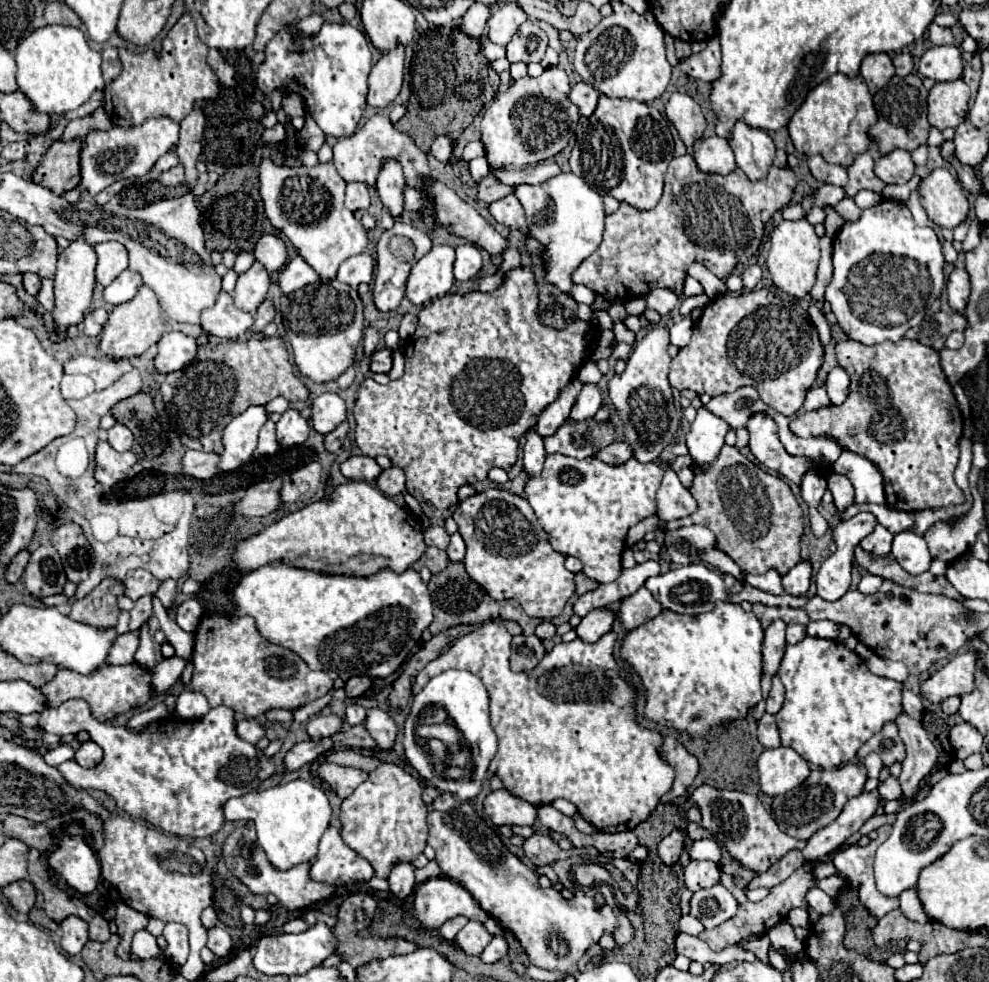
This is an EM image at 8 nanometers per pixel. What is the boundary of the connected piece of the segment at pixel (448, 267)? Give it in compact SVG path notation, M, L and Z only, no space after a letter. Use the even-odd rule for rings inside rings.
M434 245L414 267L408 277L406 297L422 305L434 297L444 297L454 285L454 247Z

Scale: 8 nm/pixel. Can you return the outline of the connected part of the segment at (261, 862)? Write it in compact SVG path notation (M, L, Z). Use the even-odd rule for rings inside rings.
M248 823L246 827L238 827L234 829L224 847L222 847L222 855L224 855L224 861L226 861L226 867L232 871L234 877L238 877L252 893L262 893L262 895L268 895L268 893L274 893L278 897L278 901L288 909L288 911L294 911L294 909L302 909L302 907L308 907L320 899L326 899L330 897L336 887L330 885L330 883L318 883L318 881L312 881L308 871L310 871L310 863L300 863L288 871L280 871L276 869L266 853L262 851L262 847L258 845L256 841L256 831L252 827L252 823Z

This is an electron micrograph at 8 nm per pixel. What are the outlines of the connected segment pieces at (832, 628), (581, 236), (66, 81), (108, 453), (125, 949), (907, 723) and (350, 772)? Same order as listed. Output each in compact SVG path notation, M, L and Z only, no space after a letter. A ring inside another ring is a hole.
M812 621L808 625L808 635L822 639L838 639L838 625L832 621Z
M560 173L540 185L518 185L514 189L514 195L518 195L526 211L526 221L530 223L530 237L538 239L548 251L548 259L544 261L548 283L556 285L560 291L568 293L574 299L592 299L590 291L576 291L570 275L576 265L584 257L588 257L602 241L606 217L602 197L574 173Z
M48 25L28 35L14 53L20 91L34 103L40 113L66 113L84 105L96 89L104 89L102 53L88 45L88 37L66 25Z
M100 441L96 447L96 481L106 485L106 487L114 487L122 481L128 479L128 471L134 467L136 463L136 455L130 451L118 453L114 451L108 441Z
M118 903L118 913L116 913L116 923L118 923L118 935L120 935L120 945L118 945L118 955L122 959L130 957L130 943L132 937L138 929L144 929L148 925L148 917L142 915L140 911L134 911L126 903Z
M902 713L898 715L896 723L906 747L906 759L902 761L902 773L898 781L902 785L902 795L912 797L918 793L922 781L930 775L932 767L936 765L938 753L920 721L914 721L912 717Z
M322 763L320 769L318 769L318 775L320 779L324 779L334 791L338 797L348 797L354 793L354 789L368 779L368 773L366 771L360 771L360 769L352 769L352 767L342 767L342 765L336 765L336 763Z

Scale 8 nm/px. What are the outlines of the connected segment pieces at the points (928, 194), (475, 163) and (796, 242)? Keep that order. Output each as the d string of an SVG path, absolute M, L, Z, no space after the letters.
M938 167L924 177L918 193L928 219L938 227L954 229L968 215L968 201L962 193L962 187L944 167Z
M482 157L482 159L472 159L470 163L470 173L472 173L472 177L474 177L474 181L480 181L484 175L488 175L488 161Z
M806 219L782 221L772 231L770 253L768 253L768 271L778 289L786 291L792 297L808 295L814 285L814 279L816 279L818 259L820 259L820 239L816 237L814 227Z

